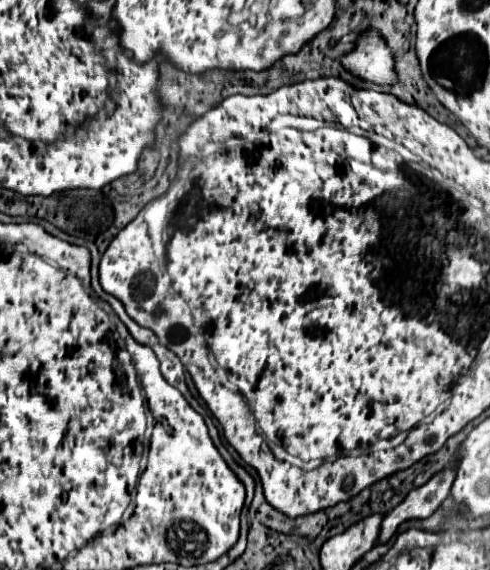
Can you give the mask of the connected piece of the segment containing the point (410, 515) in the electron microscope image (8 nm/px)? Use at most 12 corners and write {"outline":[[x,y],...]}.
{"outline":[[451,465],[385,515],[375,545],[405,521],[427,519],[447,499]]}

